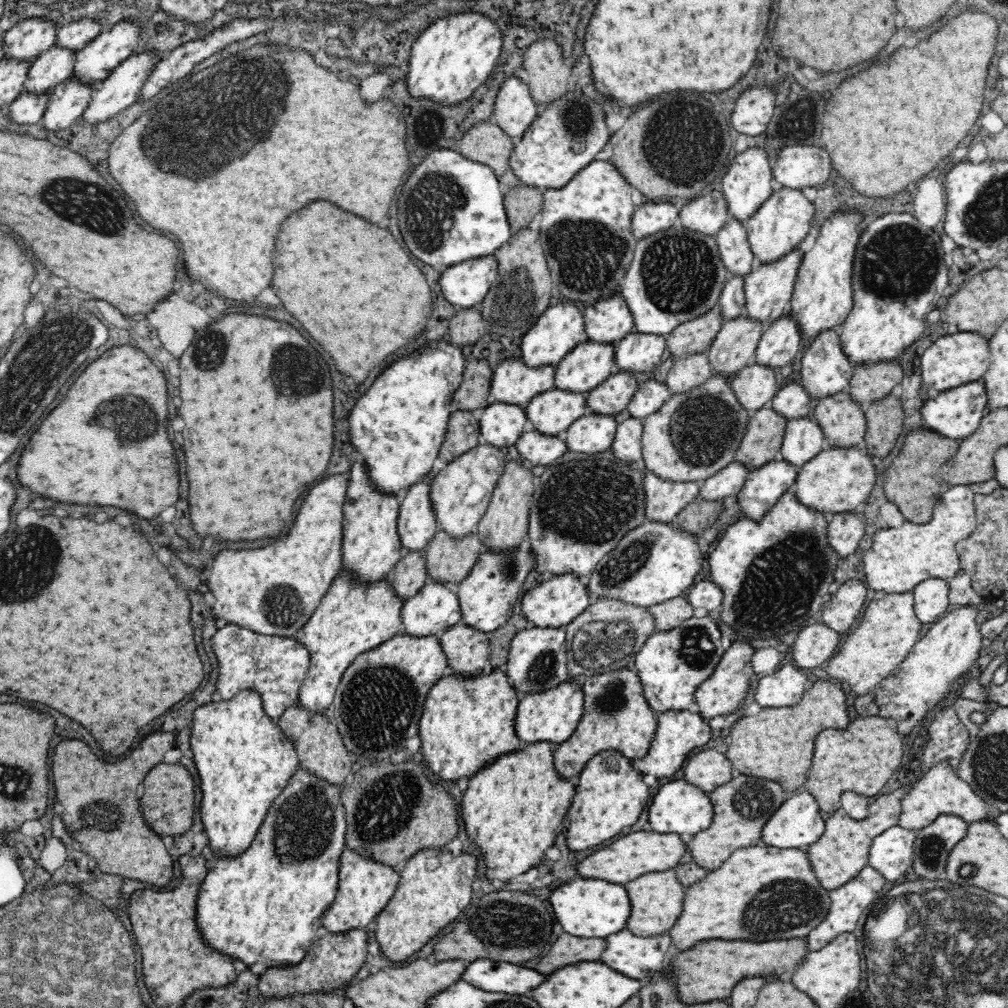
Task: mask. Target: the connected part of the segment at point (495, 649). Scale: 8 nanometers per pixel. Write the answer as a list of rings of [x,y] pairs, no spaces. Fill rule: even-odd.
[[[512,614],[506,624],[489,633],[489,668],[505,667],[512,639],[518,632],[522,632],[522,630],[526,630],[526,628],[530,628],[531,626],[531,622],[524,615]]]

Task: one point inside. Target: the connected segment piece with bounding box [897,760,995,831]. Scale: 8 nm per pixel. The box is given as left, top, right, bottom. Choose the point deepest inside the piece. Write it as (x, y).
(940, 791)

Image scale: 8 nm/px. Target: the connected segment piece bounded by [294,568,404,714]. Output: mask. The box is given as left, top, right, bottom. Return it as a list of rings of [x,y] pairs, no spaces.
[[[346,568],[332,581],[310,620],[294,636],[311,656],[308,672],[299,688],[297,704],[310,712],[325,714],[352,660],[403,632],[401,610],[404,602],[395,595],[391,581],[390,575],[374,584],[359,584],[348,575]]]

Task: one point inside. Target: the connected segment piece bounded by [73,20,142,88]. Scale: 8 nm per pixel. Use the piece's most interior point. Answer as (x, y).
(95, 61)

